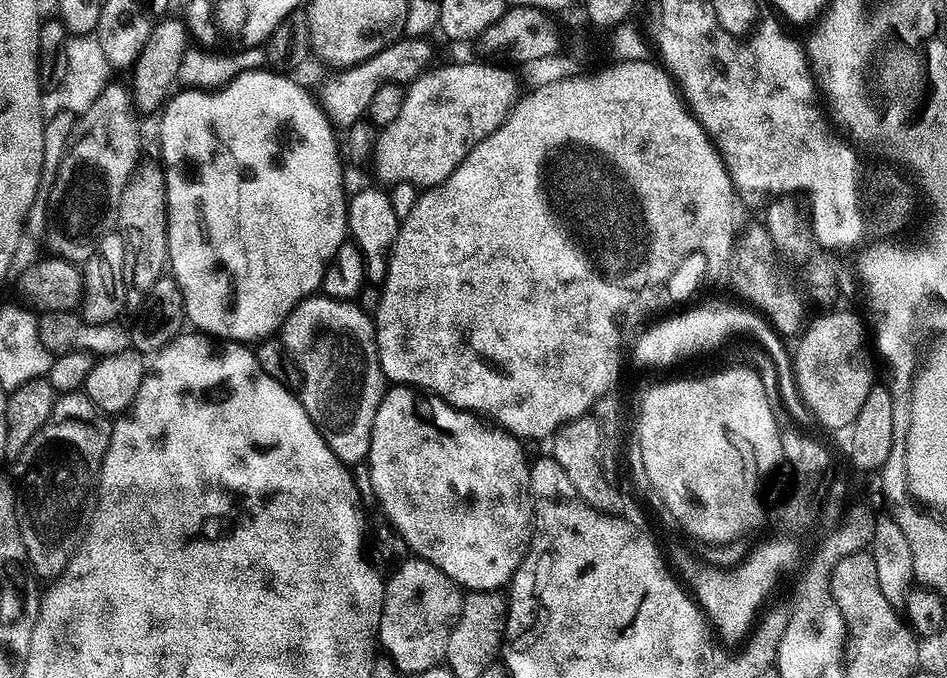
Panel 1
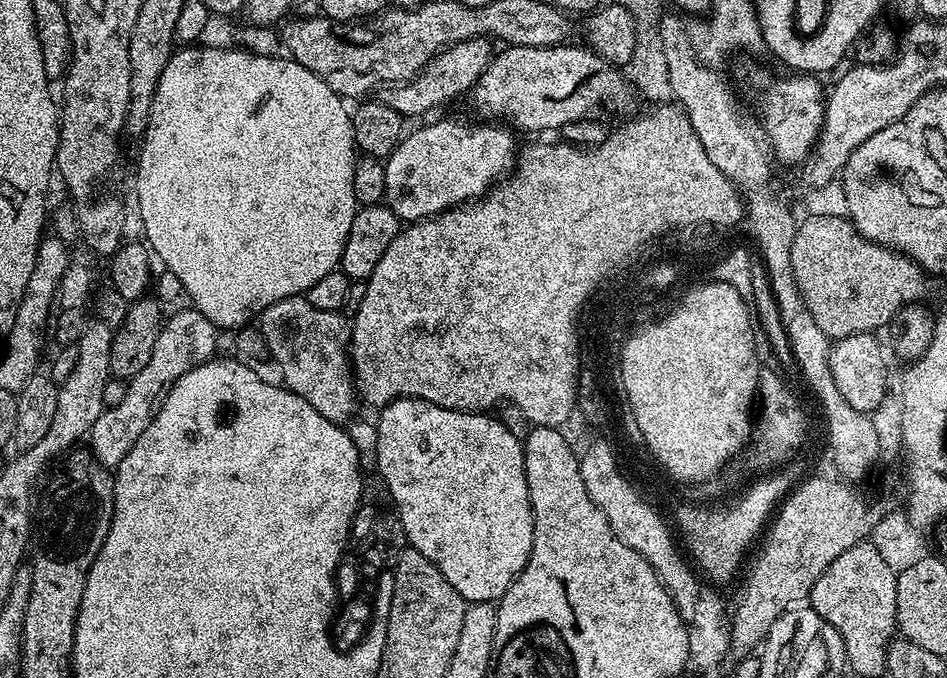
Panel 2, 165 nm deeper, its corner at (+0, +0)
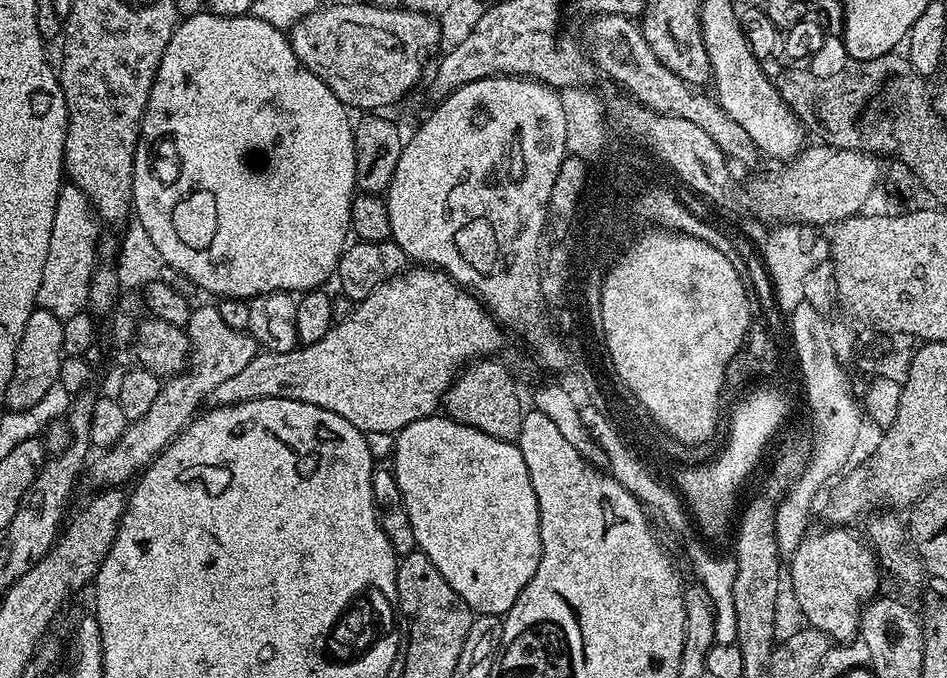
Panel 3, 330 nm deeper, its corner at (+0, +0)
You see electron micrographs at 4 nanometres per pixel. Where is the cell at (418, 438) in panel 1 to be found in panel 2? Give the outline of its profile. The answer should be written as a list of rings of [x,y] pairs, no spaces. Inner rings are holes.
[[[396,399],[390,401],[379,409],[380,420],[375,421],[377,430],[377,466],[378,473],[384,485],[390,490],[392,502],[396,505],[396,512],[400,515],[400,521],[404,527],[407,543],[416,548],[462,594],[465,602],[496,602],[501,596],[505,596],[508,588],[519,576],[520,571],[526,566],[532,549],[532,503],[528,497],[528,483],[526,482],[526,466],[524,465],[524,445],[499,419],[492,414],[478,412],[456,412],[454,409],[446,409],[434,405],[430,401],[421,399]]]

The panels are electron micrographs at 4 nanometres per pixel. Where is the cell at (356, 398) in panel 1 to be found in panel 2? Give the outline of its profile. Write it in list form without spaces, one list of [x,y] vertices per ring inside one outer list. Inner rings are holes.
[[[303,295],[274,302],[260,313],[258,327],[264,335],[268,355],[284,375],[283,387],[298,394],[322,418],[343,425],[353,419],[358,403],[354,373],[350,363],[350,324],[340,312],[318,310]]]

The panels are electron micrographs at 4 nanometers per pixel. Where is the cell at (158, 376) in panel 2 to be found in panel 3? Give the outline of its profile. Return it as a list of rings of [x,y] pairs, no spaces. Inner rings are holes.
[[[212,304],[200,307],[197,305],[193,309],[186,331],[189,341],[188,369],[167,379],[146,414],[131,421],[121,438],[112,447],[99,453],[100,456],[93,466],[91,463],[88,474],[91,474],[100,486],[123,485],[122,482],[132,475],[135,477],[151,464],[192,422],[210,390],[214,390],[224,379],[238,374],[260,350],[259,343],[253,339],[251,333],[231,328]]]

